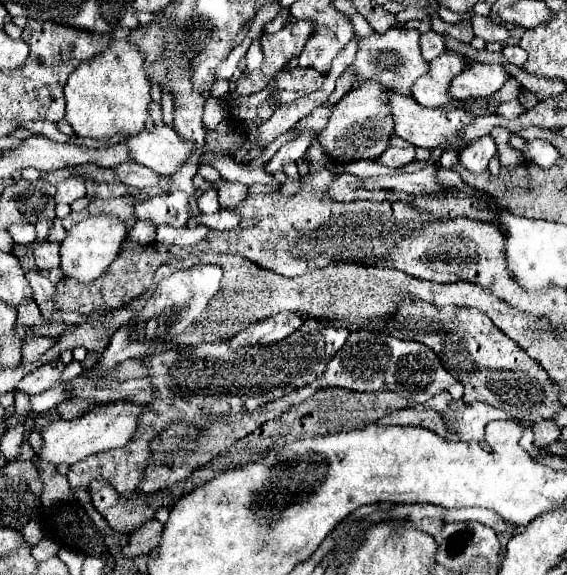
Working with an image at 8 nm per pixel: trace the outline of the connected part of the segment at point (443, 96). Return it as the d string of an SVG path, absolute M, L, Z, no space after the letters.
M448 51L430 61L430 71L422 75L412 89L412 97L424 107L464 107L462 101L450 97L450 83L464 71L464 61L456 53Z

